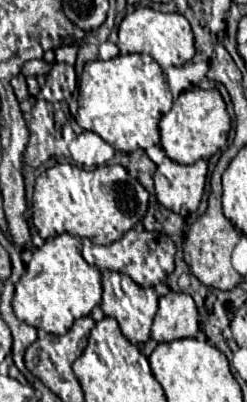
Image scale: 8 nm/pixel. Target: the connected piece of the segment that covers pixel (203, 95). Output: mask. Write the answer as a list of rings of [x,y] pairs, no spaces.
[[[191,88],[185,90],[175,102],[169,114],[159,122],[161,130],[161,146],[165,154],[179,164],[193,164],[199,158],[211,158],[217,150],[227,144],[227,134],[231,128],[231,118],[227,112],[227,104],[219,90],[203,90]]]

